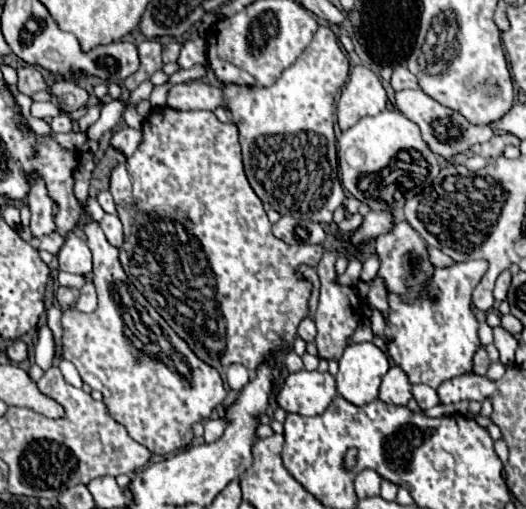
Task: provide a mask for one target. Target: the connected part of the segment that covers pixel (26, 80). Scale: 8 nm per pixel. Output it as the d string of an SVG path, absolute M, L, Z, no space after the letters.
M23 66L17 70L17 90L27 94L27 96L33 96L35 92L39 92L39 88L47 88L47 82L43 78L43 74L39 72L39 68L33 68L33 66Z

